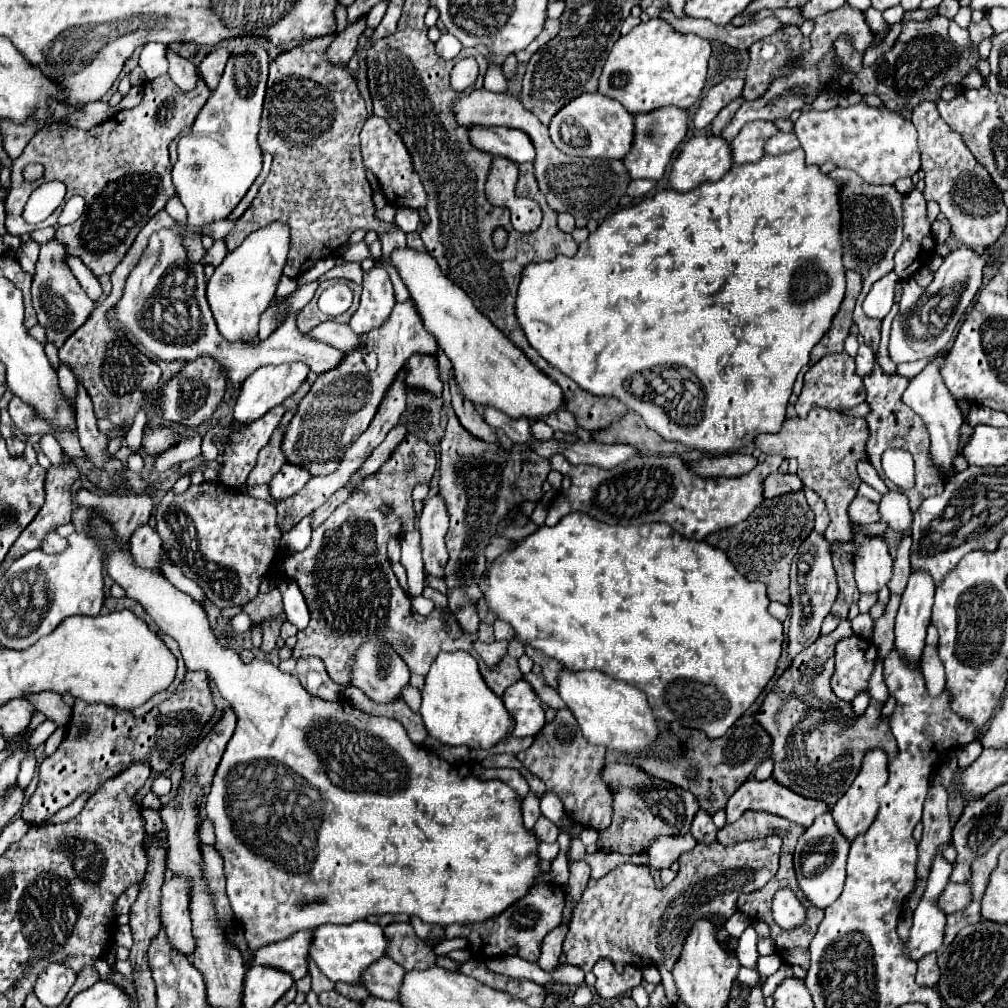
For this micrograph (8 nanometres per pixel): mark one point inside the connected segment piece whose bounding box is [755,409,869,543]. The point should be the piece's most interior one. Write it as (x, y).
(828, 445)

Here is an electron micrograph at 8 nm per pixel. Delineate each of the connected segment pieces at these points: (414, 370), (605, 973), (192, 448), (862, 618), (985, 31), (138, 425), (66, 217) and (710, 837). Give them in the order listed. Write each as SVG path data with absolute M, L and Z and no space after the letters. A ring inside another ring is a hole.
M415 355L405 367L405 385L409 389L423 389L433 397L441 395L443 383L439 381L439 367L431 355Z
M599 959L592 972L596 977L595 991L603 999L617 999L641 983L641 969L629 965L623 973L617 973L609 959Z
M195 435L183 443L179 443L177 447L171 447L169 451L163 453L161 459L157 459L157 471L171 467L173 463L185 461L185 459L193 459L199 455L199 447L201 447L201 439Z
M867 613L857 615L855 619L851 619L853 625L853 633L863 637L863 639L871 639L873 637L873 619Z
M983 17L983 21L979 25L973 25L973 41L975 45L979 45L979 41L983 41L985 37L991 37L993 35L993 29L987 21L987 17Z
M141 409L141 411L136 415L129 431L127 431L127 441L129 441L129 447L131 447L131 451L133 451L133 453L137 451L139 443L141 443L141 439L143 439L144 427L145 427L145 409Z
M75 195L75 197L71 197L71 199L63 205L63 211L61 211L61 215L59 215L57 219L57 225L59 225L59 227L69 225L69 223L77 221L77 219L81 217L81 213L83 213L83 197Z
M699 811L693 819L693 825L691 825L691 835L695 837L697 843L713 843L715 841L715 835L717 835L717 827L713 825L711 817L705 813L705 811Z

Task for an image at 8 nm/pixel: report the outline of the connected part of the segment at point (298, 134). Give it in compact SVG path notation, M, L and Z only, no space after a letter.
M325 35L321 39L313 39L301 47L295 47L275 61L269 67L269 83L263 107L263 119L259 129L259 147L273 155L273 167L265 183L261 185L257 197L243 213L243 217L235 223L231 233L225 237L227 251L233 251L241 245L241 241L251 233L261 229L267 223L281 221L289 225L291 231L291 247L287 255L287 265L283 269L285 277L297 277L313 267L319 259L333 255L347 237L357 229L373 229L383 233L395 225L375 221L373 213L373 191L365 177L365 167L359 151L359 131L367 119L365 101L357 91L357 83L353 75L343 67L333 67L325 61L325 49L335 39L335 35Z

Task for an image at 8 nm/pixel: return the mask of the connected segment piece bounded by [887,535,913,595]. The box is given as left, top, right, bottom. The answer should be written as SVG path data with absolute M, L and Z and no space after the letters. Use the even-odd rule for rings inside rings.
M905 535L897 547L897 557L893 561L893 577L887 583L891 593L903 593L903 587L907 585L907 579L911 575L911 563L909 563L909 549L911 549L911 535Z

